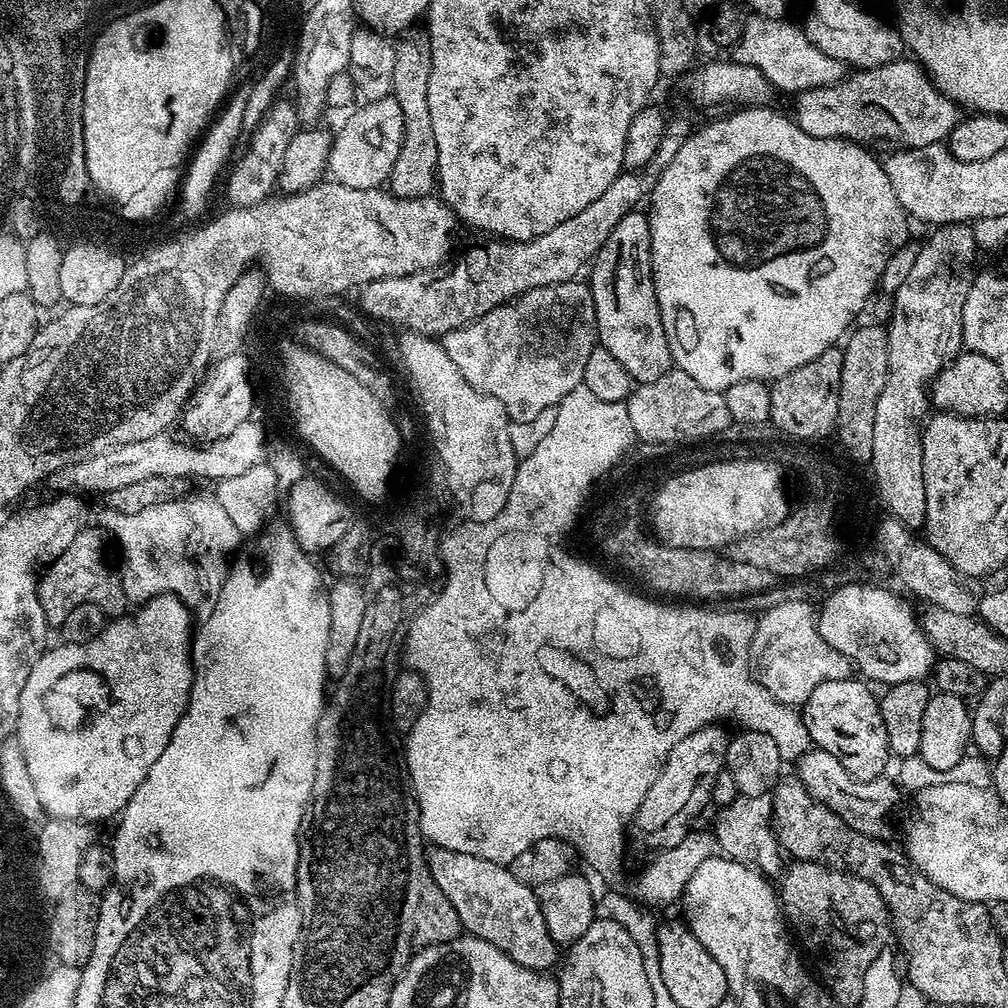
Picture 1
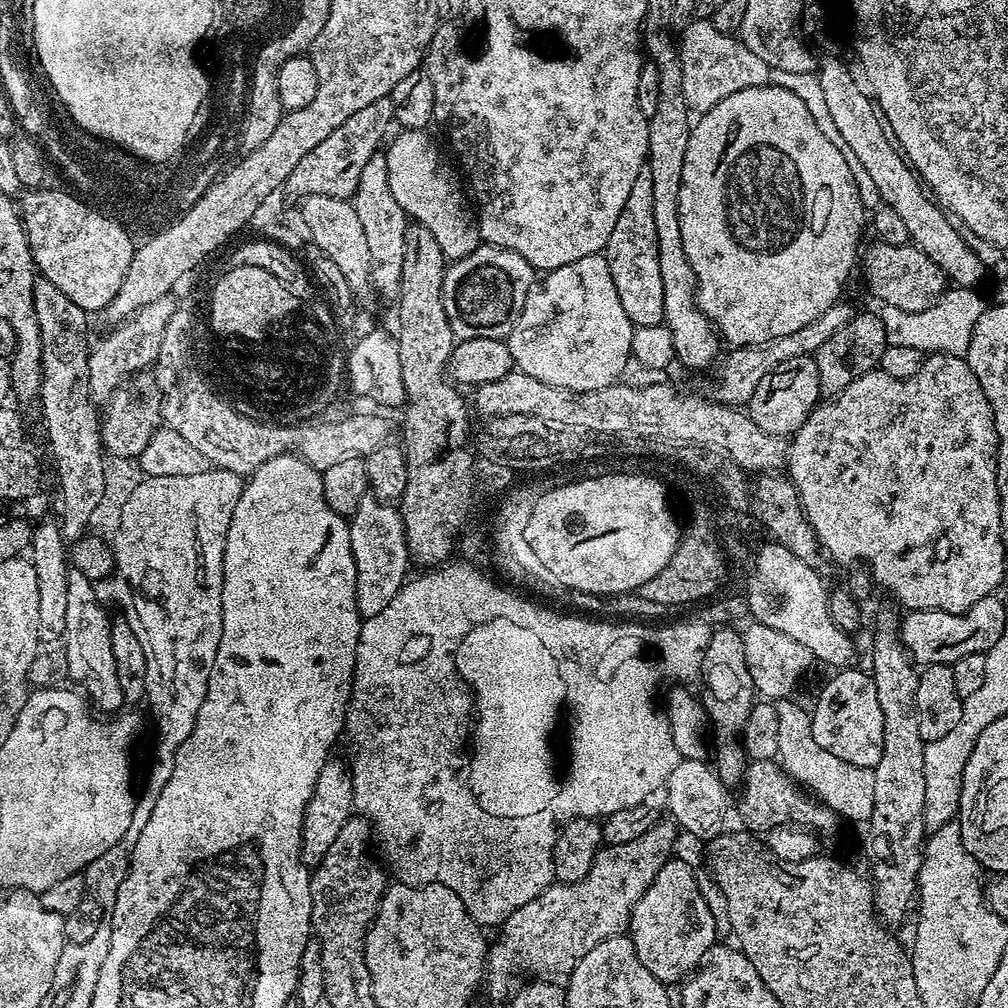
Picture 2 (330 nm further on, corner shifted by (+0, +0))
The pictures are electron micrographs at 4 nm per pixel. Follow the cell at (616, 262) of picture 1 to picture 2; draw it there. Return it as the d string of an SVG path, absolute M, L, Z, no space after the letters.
M645 166L638 174L630 194L626 197L626 206L614 222L614 231L610 242L604 248L603 256L608 259L610 278L614 278L614 287L618 289L618 299L622 301L622 310L630 318L633 326L640 328L664 323L664 295L662 294L662 274L658 271L658 229L654 226L654 193L650 183L650 170Z

